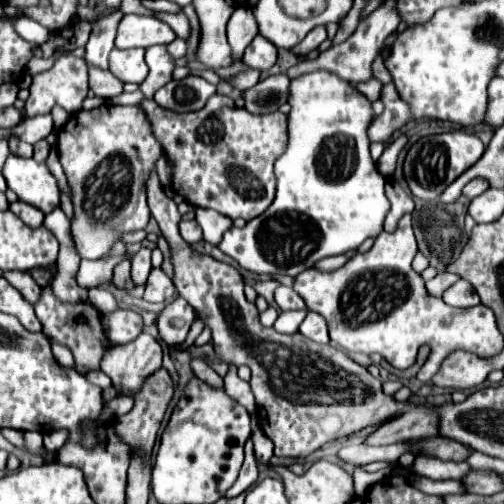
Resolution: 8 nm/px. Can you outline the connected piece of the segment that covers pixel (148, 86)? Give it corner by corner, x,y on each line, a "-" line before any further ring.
154,45
146,49
146,65
150,67
150,73
140,85
140,91
146,95
146,99
152,99
154,93
172,79
174,57
164,45

